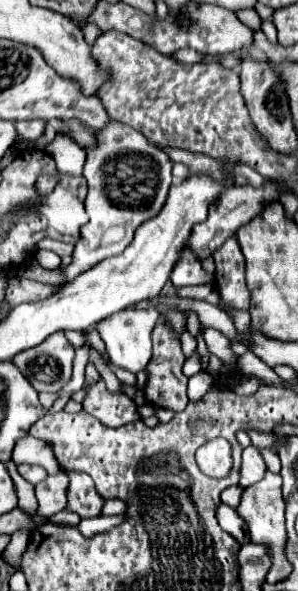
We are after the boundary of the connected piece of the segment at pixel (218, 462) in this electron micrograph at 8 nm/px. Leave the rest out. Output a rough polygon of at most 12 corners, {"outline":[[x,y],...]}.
{"outline":[[217,437],[197,449],[205,475],[225,477],[231,445]]}

